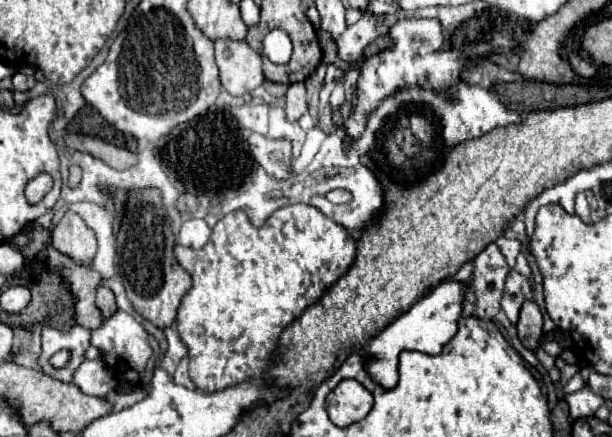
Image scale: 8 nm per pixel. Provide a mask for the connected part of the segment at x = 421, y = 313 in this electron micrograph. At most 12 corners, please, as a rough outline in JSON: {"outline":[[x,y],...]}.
{"outline":[[445,279],[363,351],[383,387],[403,349],[437,355],[457,333],[465,283]]}

